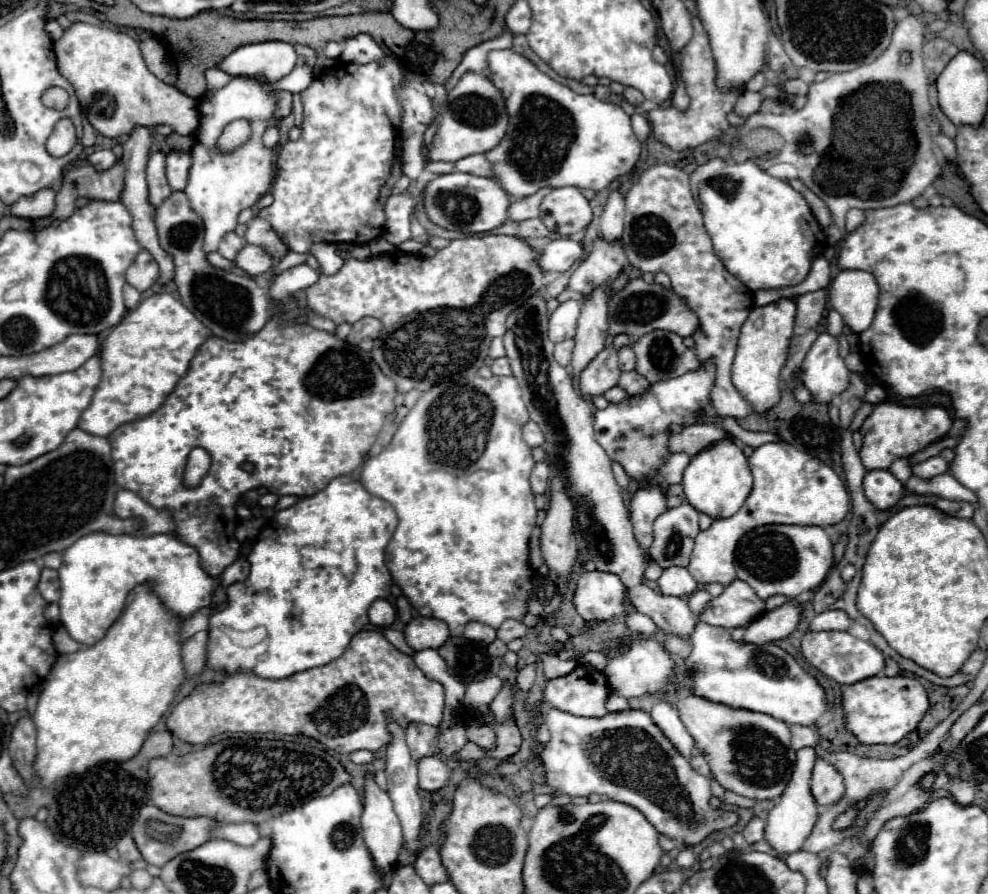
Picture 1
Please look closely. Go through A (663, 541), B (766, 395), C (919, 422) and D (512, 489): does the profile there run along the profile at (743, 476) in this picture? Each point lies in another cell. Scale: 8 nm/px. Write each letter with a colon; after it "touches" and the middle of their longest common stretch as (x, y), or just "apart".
A: touches (692, 506)
B: apart
C: apart
D: apart

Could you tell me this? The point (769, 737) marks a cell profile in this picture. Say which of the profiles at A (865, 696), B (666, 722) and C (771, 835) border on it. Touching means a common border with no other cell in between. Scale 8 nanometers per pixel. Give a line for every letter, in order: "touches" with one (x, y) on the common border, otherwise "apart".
A: apart
B: touches (684, 725)
C: touches (789, 776)

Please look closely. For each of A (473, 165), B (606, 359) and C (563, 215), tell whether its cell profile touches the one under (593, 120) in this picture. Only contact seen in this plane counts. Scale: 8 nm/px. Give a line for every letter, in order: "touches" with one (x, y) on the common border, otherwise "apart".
A: touches (489, 163)
B: apart
C: touches (568, 185)

